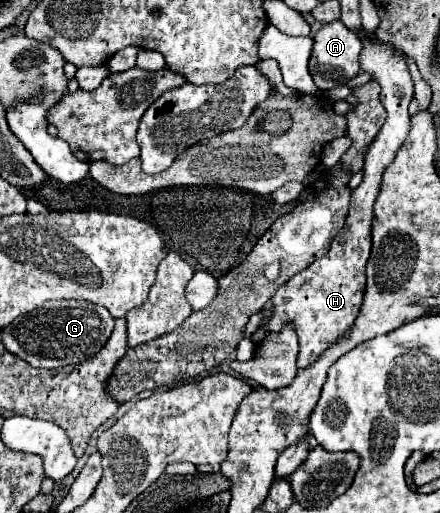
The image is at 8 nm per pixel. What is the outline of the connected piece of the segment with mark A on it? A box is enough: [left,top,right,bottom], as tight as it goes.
[309,20,361,90]

